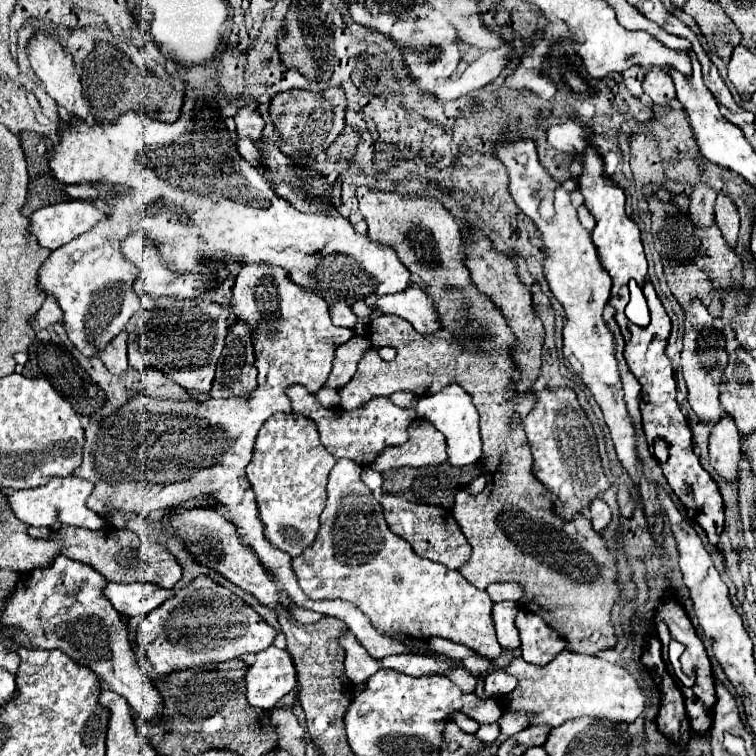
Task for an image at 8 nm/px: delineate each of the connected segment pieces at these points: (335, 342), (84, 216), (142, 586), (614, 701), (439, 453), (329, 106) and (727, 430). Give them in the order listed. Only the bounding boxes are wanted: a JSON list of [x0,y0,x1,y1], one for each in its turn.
[[71,265,407,659],[29,201,107,249],[103,583,175,617],[501,651,647,727],[371,419,447,471],[269,87,347,161],[709,415,741,481]]

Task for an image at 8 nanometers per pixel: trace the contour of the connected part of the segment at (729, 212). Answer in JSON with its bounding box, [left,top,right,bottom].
[715,195,739,247]

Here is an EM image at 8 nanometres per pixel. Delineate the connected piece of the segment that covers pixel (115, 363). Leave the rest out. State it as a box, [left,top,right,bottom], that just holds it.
[99,331,129,375]

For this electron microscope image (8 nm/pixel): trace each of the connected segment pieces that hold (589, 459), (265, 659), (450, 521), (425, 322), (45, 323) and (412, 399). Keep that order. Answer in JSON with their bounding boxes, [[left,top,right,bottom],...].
[[523,387,611,521],[245,645,295,711],[381,493,471,569],[375,285,441,335],[31,299,63,331],[391,391,419,407]]

